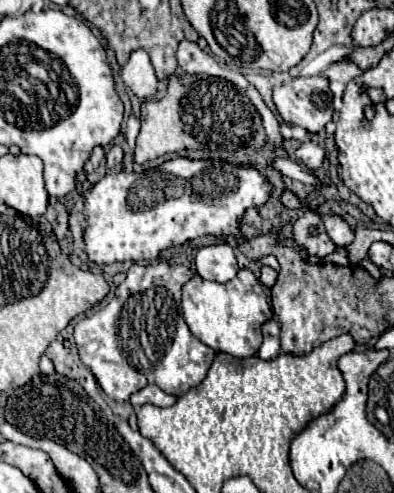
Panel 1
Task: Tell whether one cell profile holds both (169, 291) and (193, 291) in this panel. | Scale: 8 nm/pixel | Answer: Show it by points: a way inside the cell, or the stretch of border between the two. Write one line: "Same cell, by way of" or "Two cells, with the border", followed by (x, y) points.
Two cells, with the border (194, 272), (193, 277), (181, 290), (183, 316), (192, 335), (202, 341), (204, 345), (211, 347), (217, 352)

